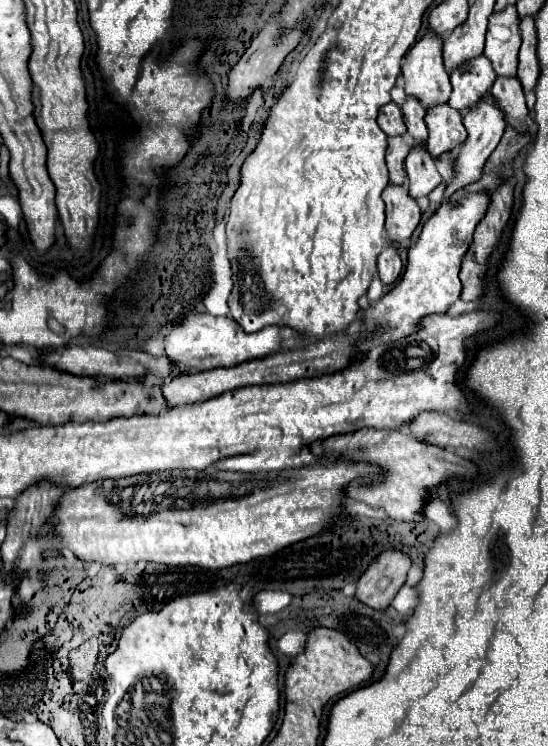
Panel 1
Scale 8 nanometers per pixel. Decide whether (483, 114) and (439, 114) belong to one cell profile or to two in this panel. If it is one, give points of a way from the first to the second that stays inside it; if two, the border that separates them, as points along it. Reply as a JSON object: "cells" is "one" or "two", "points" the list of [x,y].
{"cells":"two","points":[[463,114],[463,124],[467,131],[467,139],[465,142]]}

